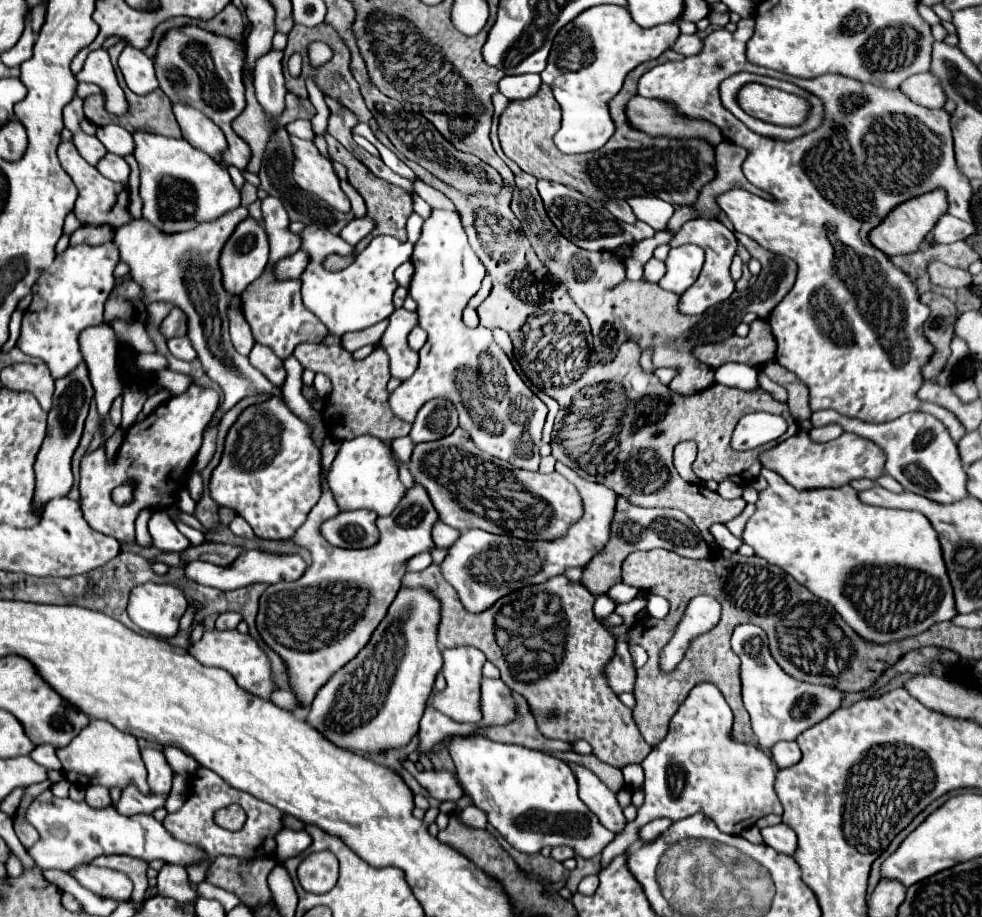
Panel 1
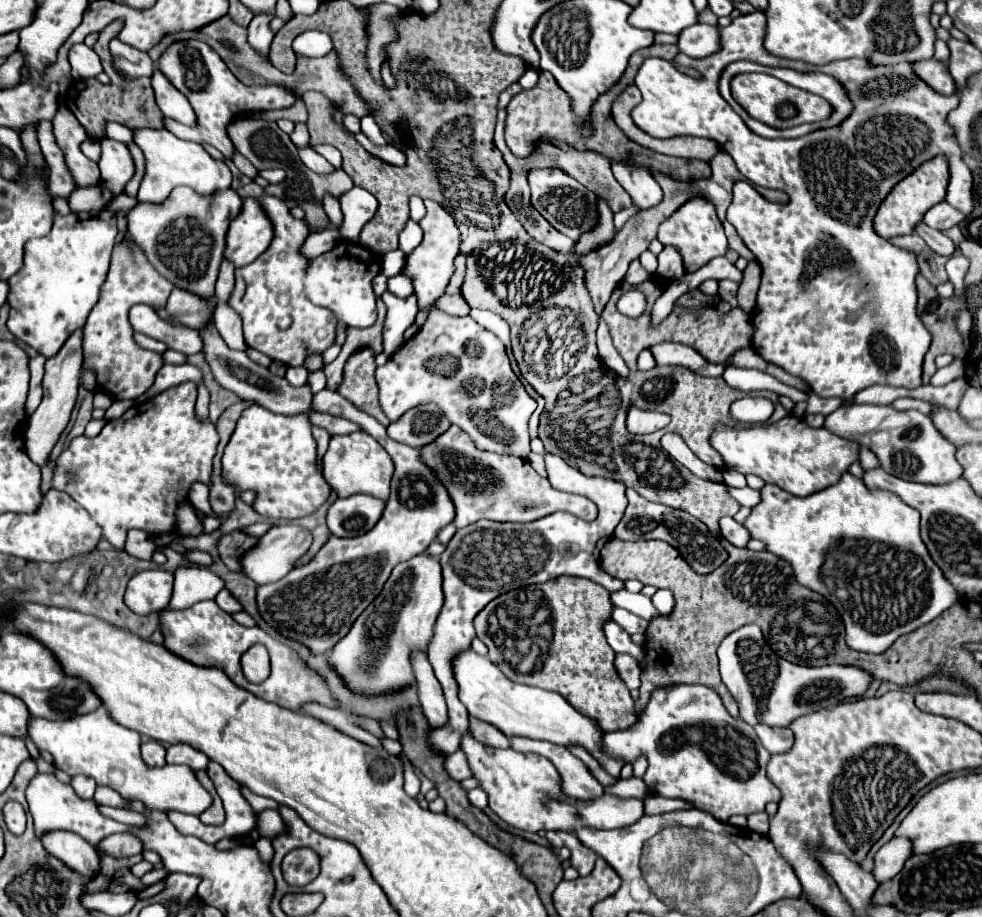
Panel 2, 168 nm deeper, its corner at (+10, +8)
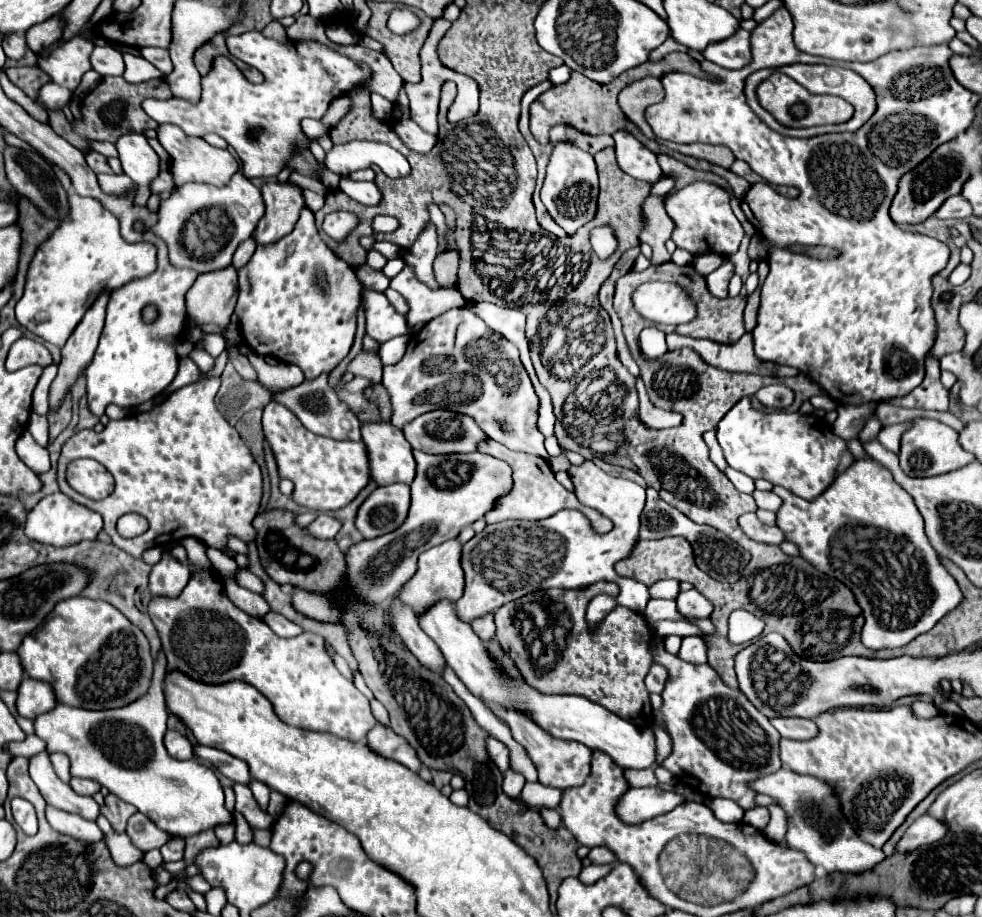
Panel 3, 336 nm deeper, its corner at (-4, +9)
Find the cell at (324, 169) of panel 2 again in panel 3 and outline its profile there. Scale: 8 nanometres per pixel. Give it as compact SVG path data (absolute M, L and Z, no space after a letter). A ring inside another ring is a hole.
M350 141L344 145L334 145L332 151L326 155L324 165L338 175L348 175L370 165L378 165L388 177L404 177L410 173L408 161L396 149L384 143L368 141Z

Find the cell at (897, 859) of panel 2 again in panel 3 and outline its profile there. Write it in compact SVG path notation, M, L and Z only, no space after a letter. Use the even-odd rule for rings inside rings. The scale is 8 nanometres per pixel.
M922 815L922 817L918 817L918 819L906 829L904 837L902 837L902 839L898 841L898 845L896 845L896 853L902 853L902 855L912 853L914 849L918 849L918 847L922 847L922 845L932 845L932 843L936 843L936 841L942 839L946 833L948 833L948 829L946 829L944 823L936 821L936 819L930 817L930 815Z

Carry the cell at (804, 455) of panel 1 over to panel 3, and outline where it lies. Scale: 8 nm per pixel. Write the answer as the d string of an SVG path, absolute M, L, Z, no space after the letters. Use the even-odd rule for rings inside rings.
M746 397L718 423L716 437L732 469L746 473L752 479L768 479L774 485L782 485L802 499L816 499L822 495L854 461L846 441L832 433L832 427L824 417L788 411L760 413L752 409Z

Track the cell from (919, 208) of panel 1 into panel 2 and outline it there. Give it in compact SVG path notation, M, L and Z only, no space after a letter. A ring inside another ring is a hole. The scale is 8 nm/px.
M946 156L932 158L930 162L924 162L914 170L914 174L908 174L902 182L898 182L888 198L880 204L878 214L874 218L874 228L882 238L892 238L892 236L902 236L902 234L912 234L916 224L924 218L924 214L938 202L944 200L946 196L946 186L948 186L948 162Z

